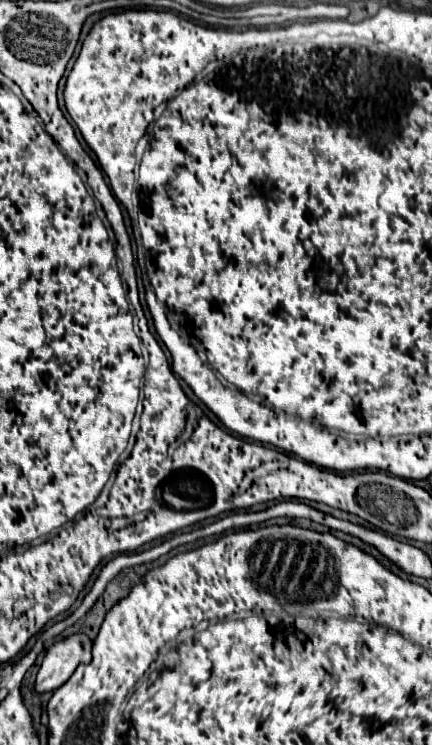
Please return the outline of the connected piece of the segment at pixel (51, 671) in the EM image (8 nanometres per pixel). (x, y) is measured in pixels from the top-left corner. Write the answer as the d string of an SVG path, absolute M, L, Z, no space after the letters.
M73 634L53 644L35 678L35 692L51 692L63 686L81 662L91 660L91 640L85 634Z

